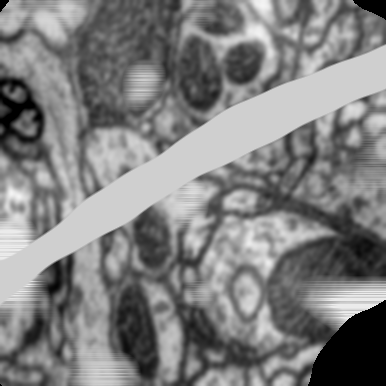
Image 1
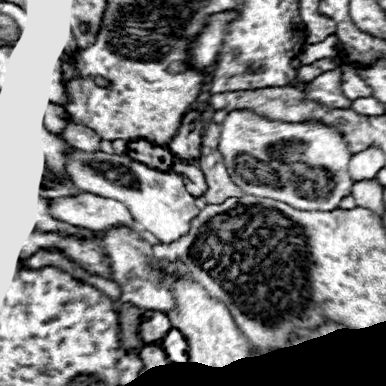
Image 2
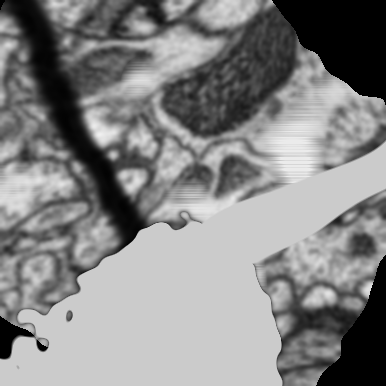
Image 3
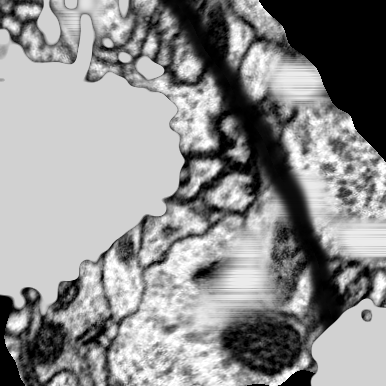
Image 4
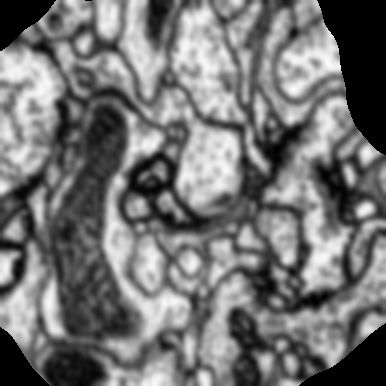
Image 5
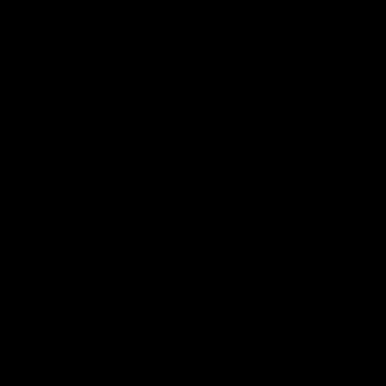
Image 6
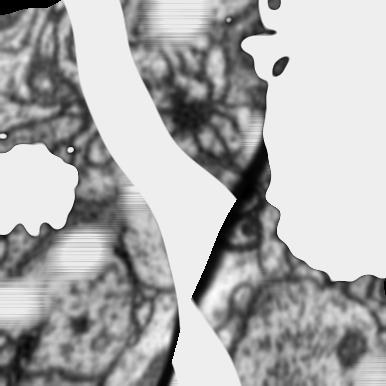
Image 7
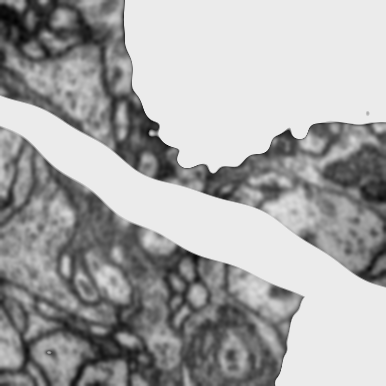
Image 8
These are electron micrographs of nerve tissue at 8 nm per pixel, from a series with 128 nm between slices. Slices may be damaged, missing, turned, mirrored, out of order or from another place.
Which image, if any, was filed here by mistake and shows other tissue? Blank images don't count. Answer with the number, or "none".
none

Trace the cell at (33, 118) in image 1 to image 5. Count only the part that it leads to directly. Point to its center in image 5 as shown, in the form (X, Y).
(16, 228)

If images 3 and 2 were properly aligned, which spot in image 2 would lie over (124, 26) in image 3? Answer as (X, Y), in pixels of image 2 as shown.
(147, 324)

